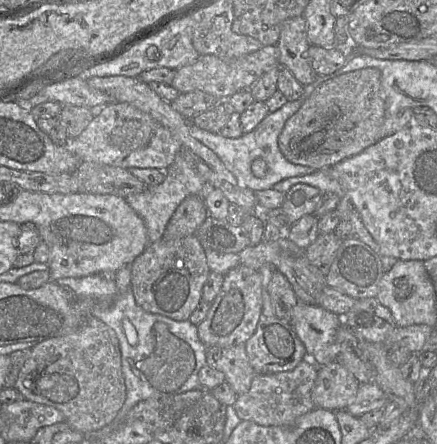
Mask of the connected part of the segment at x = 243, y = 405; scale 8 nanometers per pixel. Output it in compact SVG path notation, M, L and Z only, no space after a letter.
M303 359L294 369L278 373L254 374L249 390L238 395L233 408L241 421L252 421L262 426L288 427L303 414L315 409L311 398L318 366L310 359Z

